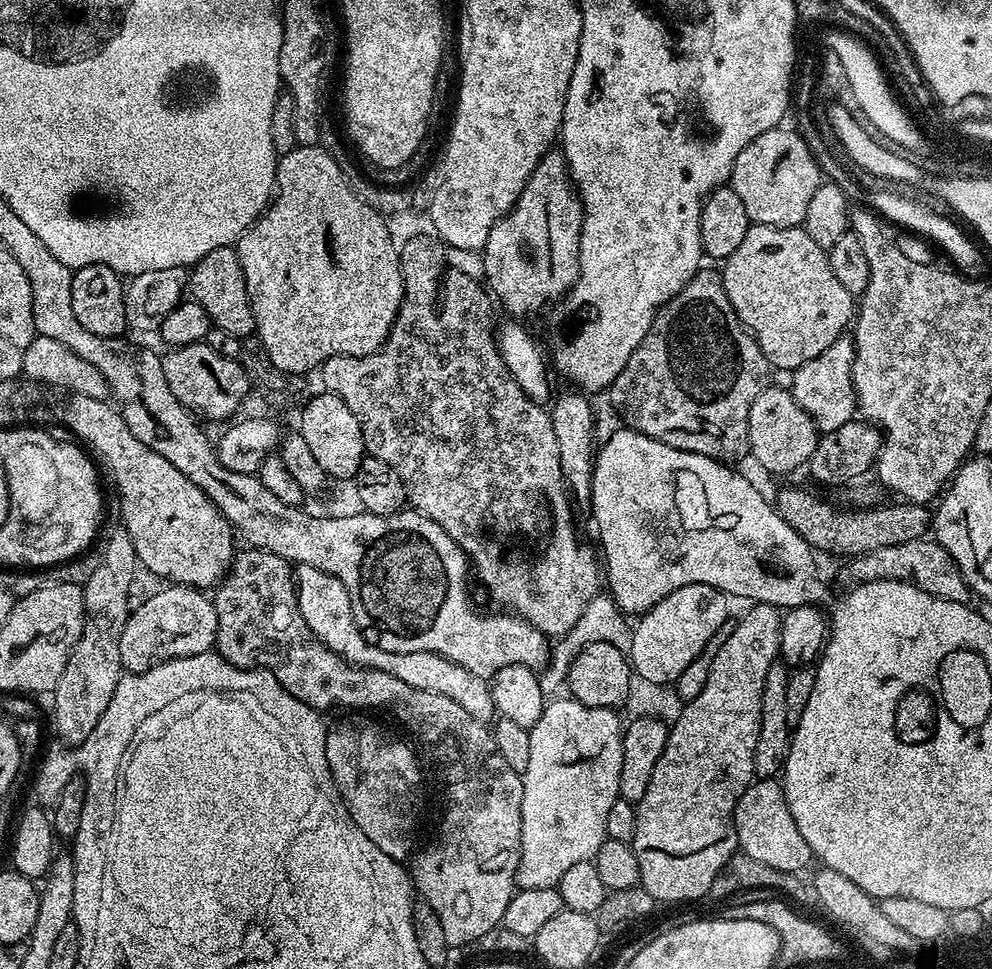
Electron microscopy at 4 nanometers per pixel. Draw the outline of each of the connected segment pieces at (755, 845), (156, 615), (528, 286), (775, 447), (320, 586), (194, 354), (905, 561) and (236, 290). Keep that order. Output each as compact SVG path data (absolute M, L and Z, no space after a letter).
M753 779L752 785L738 798L738 806L732 815L736 827L736 842L739 851L745 852L750 858L762 862L766 866L774 866L774 870L783 872L803 873L803 868L808 863L813 863L814 857L806 838L802 838L798 825L794 823L794 814L790 814L790 806L784 797L784 785L779 779L761 780Z
M168 586L165 592L156 592L149 600L133 607L118 642L120 667L125 673L145 672L167 660L186 658L213 651L218 630L216 606L198 588Z
M550 150L534 166L534 174L530 174L522 194L518 194L516 207L490 230L490 238L486 238L482 249L484 280L498 304L500 299L501 306L512 315L509 317L532 316L572 289L580 277L583 225L584 206L569 177L564 153Z
M769 386L754 398L754 406L750 406L750 418L748 419L748 451L751 459L756 459L768 472L792 472L795 468L803 469L808 459L814 454L818 439L818 429L812 419L786 388Z
M299 565L295 569L296 597L298 610L302 618L306 618L306 626L334 654L341 656L350 664L362 668L377 668L386 674L394 674L394 678L402 678L406 686L414 686L418 690L430 690L434 694L446 694L446 698L454 698L470 718L478 718L485 722L491 721L497 715L489 681L483 676L476 676L470 670L450 662L433 652L410 652L401 654L387 652L369 644L361 632L350 606L350 594L346 594L346 586L336 576L326 574L322 570L314 570L314 566Z
M206 343L168 348L160 361L162 374L166 374L166 386L170 386L170 394L174 394L178 403L197 417L231 421L237 415L235 412L239 410L240 403L248 396L250 377L244 365L239 360L222 358L222 354L210 350Z
M921 538L902 542L898 546L882 546L878 550L870 550L864 556L855 557L851 561L848 572L853 581L865 580L901 580L907 584L918 586L938 598L953 600L959 604L965 603L970 596L970 589L964 580L962 570L950 558L947 550L934 538Z
M235 247L210 250L210 254L206 254L198 263L191 265L187 273L186 288L191 299L196 300L198 306L202 306L202 310L206 310L211 327L226 330L226 334L234 334L241 338L247 338L255 333L256 323L246 290L246 278L242 274L242 266L238 262Z

